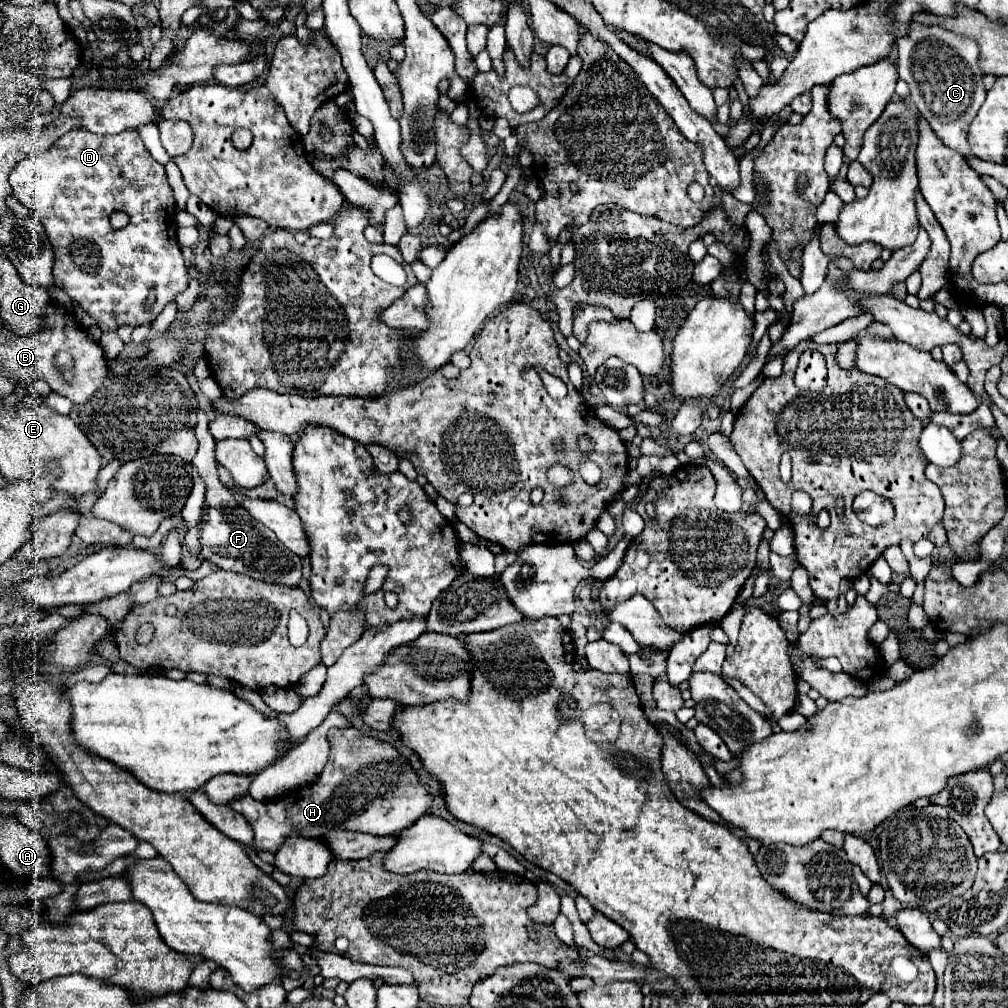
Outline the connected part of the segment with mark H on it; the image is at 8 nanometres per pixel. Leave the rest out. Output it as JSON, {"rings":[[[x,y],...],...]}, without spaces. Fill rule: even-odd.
{"rings":[[[354,727],[330,729],[328,741],[330,741],[330,757],[324,771],[316,779],[316,783],[298,787],[270,801],[256,801],[250,795],[244,795],[230,803],[230,807],[236,813],[244,815],[246,821],[252,825],[254,847],[258,851],[276,853],[278,847],[284,843],[284,839],[290,837],[294,831],[300,831],[302,835],[310,835],[310,837],[326,837],[332,825],[338,829],[350,829],[350,831],[362,831],[362,833],[374,833],[374,835],[400,833],[428,813],[434,801],[434,795],[426,789],[428,785],[420,781],[418,773],[410,767],[410,763],[402,757],[402,753],[394,745],[390,745],[388,741],[380,741],[376,737],[364,735],[360,729],[354,729]]]}

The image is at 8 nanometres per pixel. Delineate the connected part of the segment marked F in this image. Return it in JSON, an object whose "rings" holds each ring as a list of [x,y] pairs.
{"rings":[[[198,411],[198,423],[194,427],[195,435],[198,437],[198,453],[192,459],[192,465],[198,469],[202,479],[206,481],[206,525],[200,535],[200,545],[202,545],[202,555],[210,563],[214,563],[218,569],[228,569],[236,571],[242,575],[248,575],[256,581],[264,583],[280,583],[288,587],[296,587],[302,579],[300,573],[300,557],[296,553],[290,553],[270,529],[266,529],[262,523],[254,521],[246,509],[238,505],[238,497],[220,483],[218,473],[216,473],[216,459],[214,459],[214,449],[216,449],[216,439],[208,431],[208,417],[204,411]]]}

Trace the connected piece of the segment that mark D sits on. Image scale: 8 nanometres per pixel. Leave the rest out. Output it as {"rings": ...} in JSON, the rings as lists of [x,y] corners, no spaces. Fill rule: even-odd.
{"rings":[[[74,129],[48,151],[22,159],[10,173],[10,185],[14,197],[46,227],[54,247],[54,283],[96,321],[102,333],[116,333],[124,325],[138,327],[152,321],[168,301],[188,287],[188,269],[176,241],[174,195],[164,165],[150,157],[138,133],[96,135],[86,129]],[[112,211],[126,211],[130,223],[124,229],[112,229],[108,221]],[[152,287],[156,289],[156,301],[144,311]]]}

